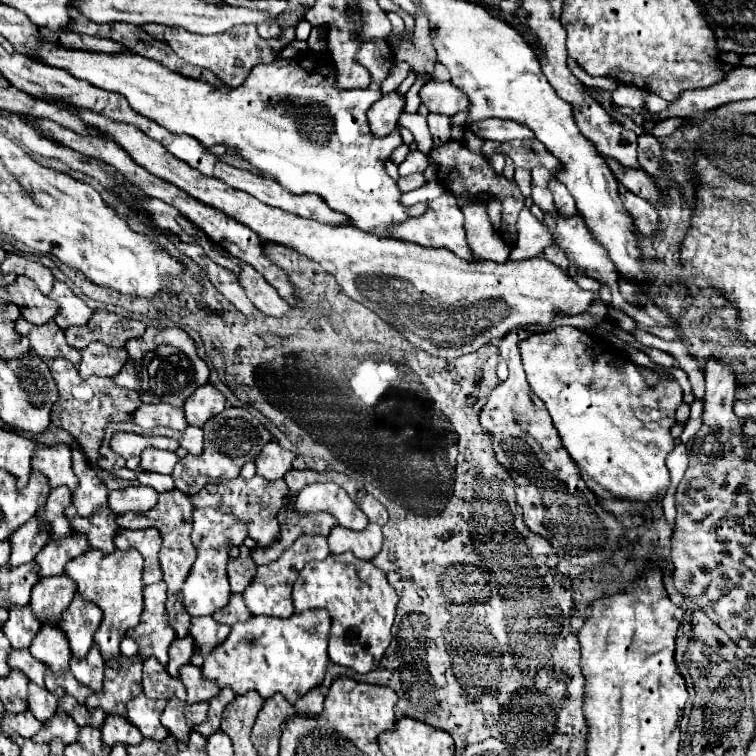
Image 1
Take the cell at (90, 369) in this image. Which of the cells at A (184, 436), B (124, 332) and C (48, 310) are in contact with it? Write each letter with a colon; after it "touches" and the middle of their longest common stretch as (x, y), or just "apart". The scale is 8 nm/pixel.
A: apart
B: touches (103, 344)
C: apart

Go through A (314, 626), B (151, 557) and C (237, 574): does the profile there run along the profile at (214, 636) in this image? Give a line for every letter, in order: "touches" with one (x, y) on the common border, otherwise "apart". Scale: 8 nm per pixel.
A: touches (219, 643)
B: apart
C: apart

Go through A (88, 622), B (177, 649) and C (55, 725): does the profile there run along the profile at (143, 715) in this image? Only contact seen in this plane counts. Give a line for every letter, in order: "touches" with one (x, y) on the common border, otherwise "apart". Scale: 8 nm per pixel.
A: apart
B: apart
C: apart

